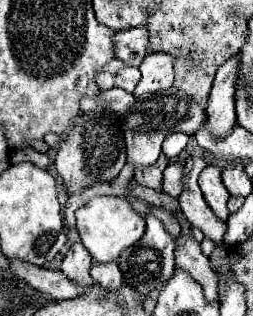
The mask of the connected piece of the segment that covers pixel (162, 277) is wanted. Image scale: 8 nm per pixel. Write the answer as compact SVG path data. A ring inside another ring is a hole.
M148 214L146 216L146 232L138 240L138 244L126 248L118 258L120 270L124 274L124 282L134 286L140 294L148 296L150 290L160 290L174 274L174 238L164 230L162 222Z

